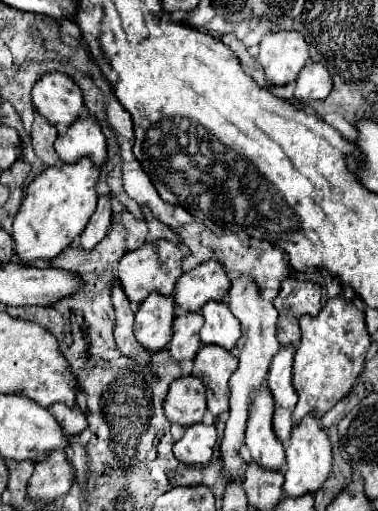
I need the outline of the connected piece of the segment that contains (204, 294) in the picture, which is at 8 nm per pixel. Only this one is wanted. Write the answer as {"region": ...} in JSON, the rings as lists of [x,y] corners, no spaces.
{"region":[[[210,259],[196,269],[182,273],[174,287],[174,299],[184,311],[200,311],[206,301],[222,301],[222,295],[230,289],[230,279],[224,267]]]}

